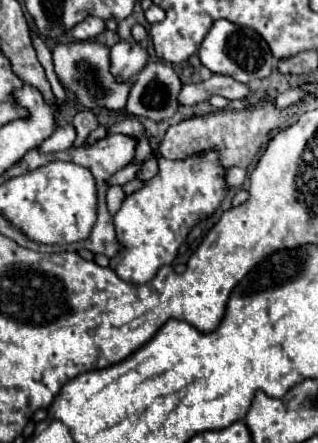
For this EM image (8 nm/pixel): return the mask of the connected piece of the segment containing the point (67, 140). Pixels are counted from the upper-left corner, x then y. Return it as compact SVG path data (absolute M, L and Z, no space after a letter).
M67 123L65 127L59 127L51 137L47 137L47 139L37 147L37 151L43 153L43 155L47 155L47 153L57 153L57 151L65 151L65 149L71 147L73 139L75 139L75 129L73 129L71 123Z

